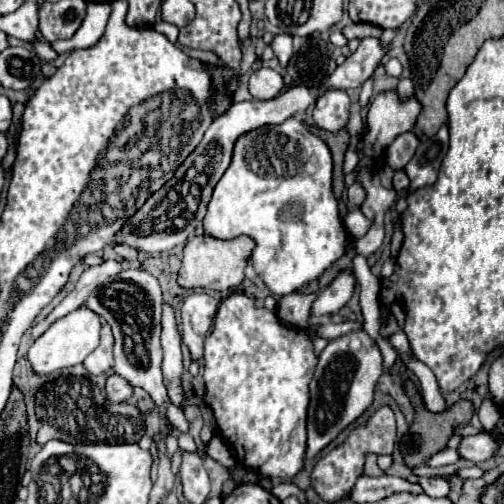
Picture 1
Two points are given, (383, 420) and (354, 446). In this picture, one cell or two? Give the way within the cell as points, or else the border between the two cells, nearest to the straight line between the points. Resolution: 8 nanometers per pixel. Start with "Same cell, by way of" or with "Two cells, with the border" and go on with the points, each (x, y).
Same cell, by way of (371, 437)

